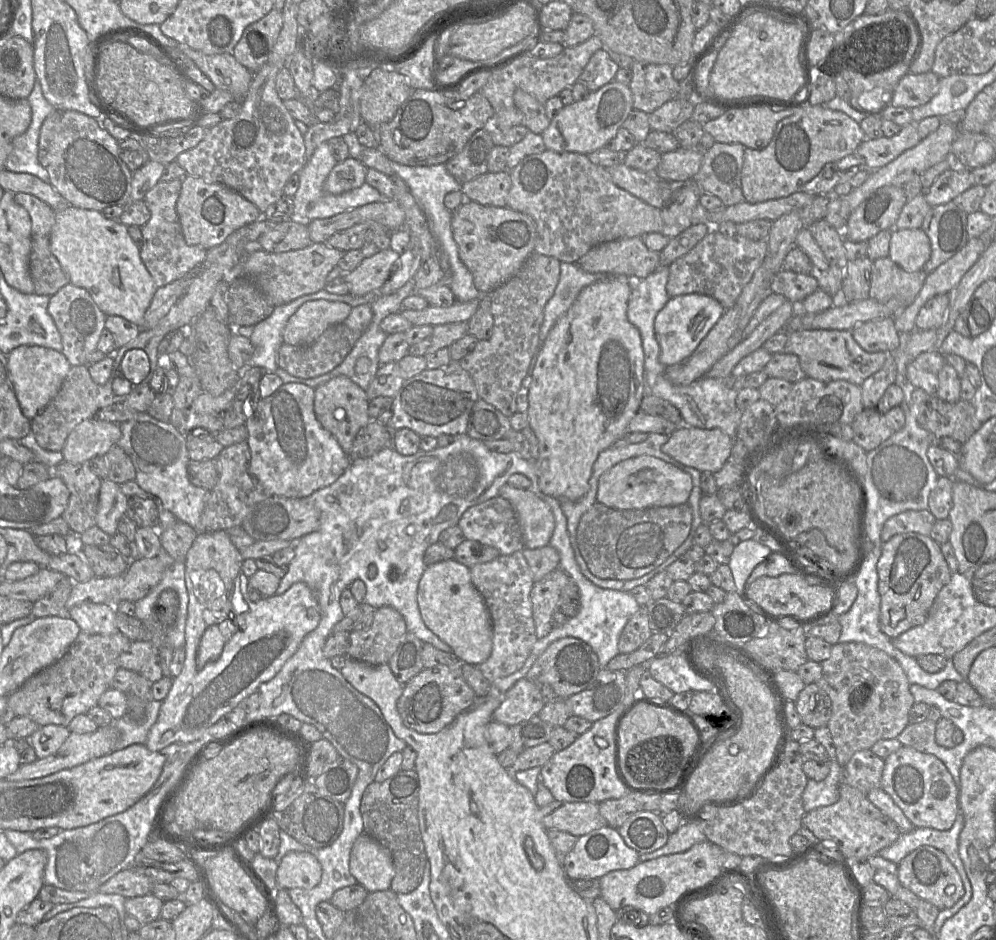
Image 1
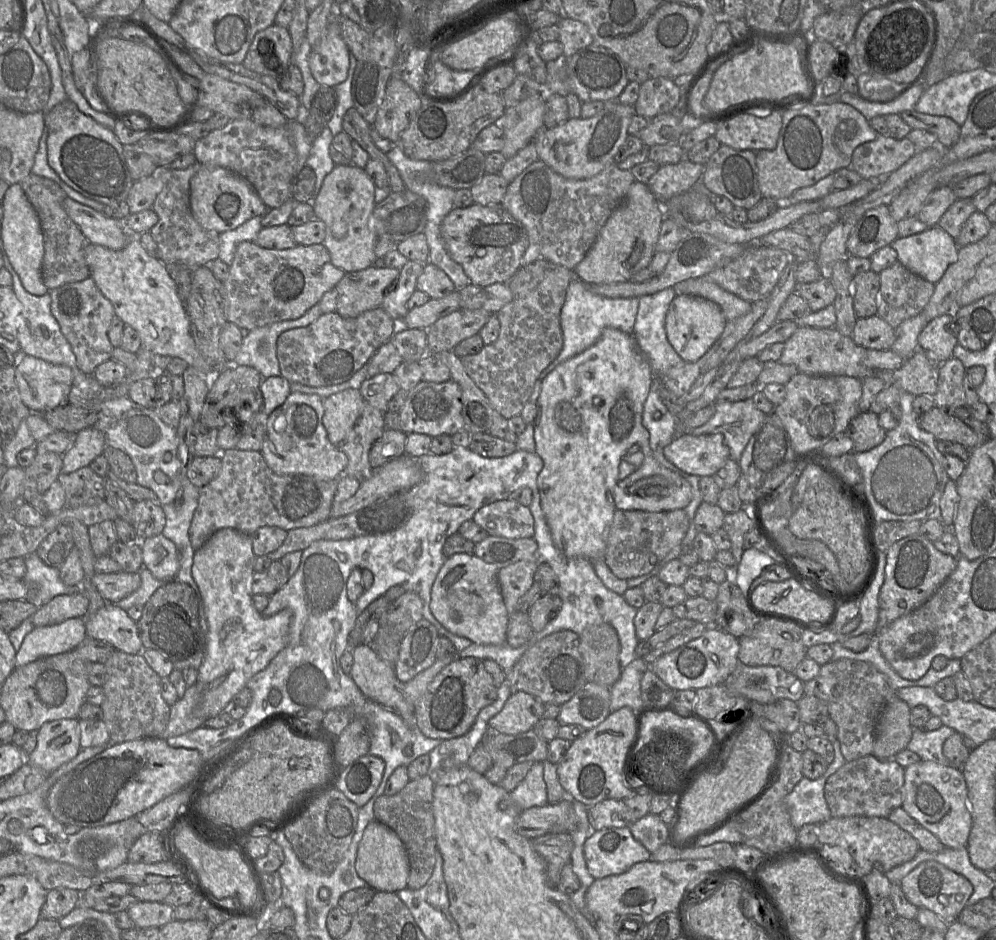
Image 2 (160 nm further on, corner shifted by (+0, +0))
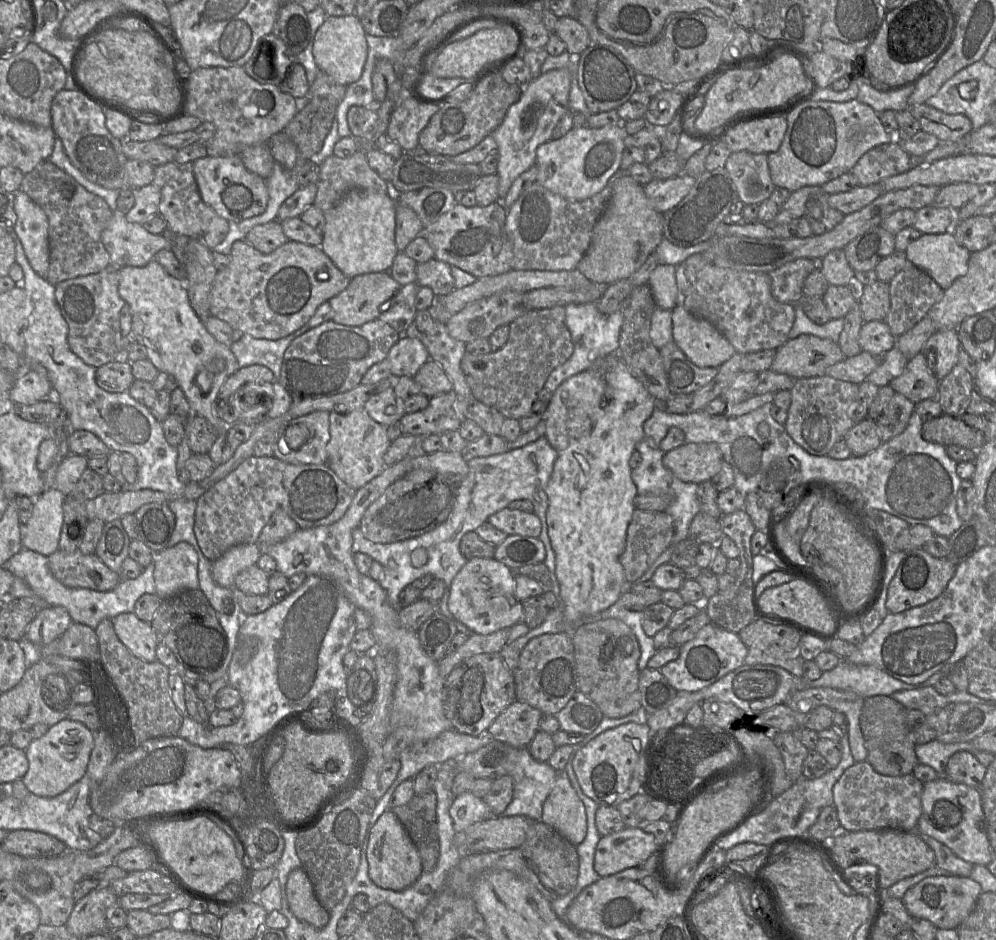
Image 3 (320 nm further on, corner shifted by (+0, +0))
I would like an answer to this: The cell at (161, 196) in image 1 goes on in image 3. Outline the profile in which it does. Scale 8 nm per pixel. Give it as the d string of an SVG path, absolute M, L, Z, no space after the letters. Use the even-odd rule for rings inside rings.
M171 161L155 167L152 184L157 186L161 193L158 215L166 221L168 232L199 240L212 250L225 239L229 223L202 200L192 162L179 164Z

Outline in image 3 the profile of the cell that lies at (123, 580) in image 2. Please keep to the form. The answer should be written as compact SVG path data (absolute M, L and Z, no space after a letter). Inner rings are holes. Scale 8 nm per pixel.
M57 549L47 560L51 574L69 588L110 591L121 581L120 575L104 564L95 553L83 554L78 549L66 553Z

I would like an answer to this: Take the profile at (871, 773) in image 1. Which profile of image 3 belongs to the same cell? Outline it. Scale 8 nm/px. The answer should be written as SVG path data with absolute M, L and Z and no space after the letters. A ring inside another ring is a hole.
M867 761L849 767L833 787L841 831L901 830L914 832L922 813L923 783L913 774L890 777L879 774Z

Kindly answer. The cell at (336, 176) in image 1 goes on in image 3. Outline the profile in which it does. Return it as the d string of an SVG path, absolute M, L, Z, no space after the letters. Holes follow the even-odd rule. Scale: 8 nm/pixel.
M367 189L349 191L333 208L324 212L322 251L347 277L390 269L399 253L395 243L396 202L386 193Z

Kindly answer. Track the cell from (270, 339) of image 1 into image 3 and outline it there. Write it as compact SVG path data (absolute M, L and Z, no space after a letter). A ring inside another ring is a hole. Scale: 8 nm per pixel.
M306 324L294 333L278 340L259 339L244 334L238 341L233 342L230 348L237 359L239 368L250 365L262 365L269 368L277 380L280 376L286 349L293 339L309 329Z

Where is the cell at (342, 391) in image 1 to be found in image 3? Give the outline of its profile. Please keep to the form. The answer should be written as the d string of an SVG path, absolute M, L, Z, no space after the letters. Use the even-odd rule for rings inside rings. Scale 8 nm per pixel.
M364 409L349 413L330 412L329 421L327 464L343 482L358 490L380 475L386 467L383 457L391 443L387 435L387 427L376 422Z

